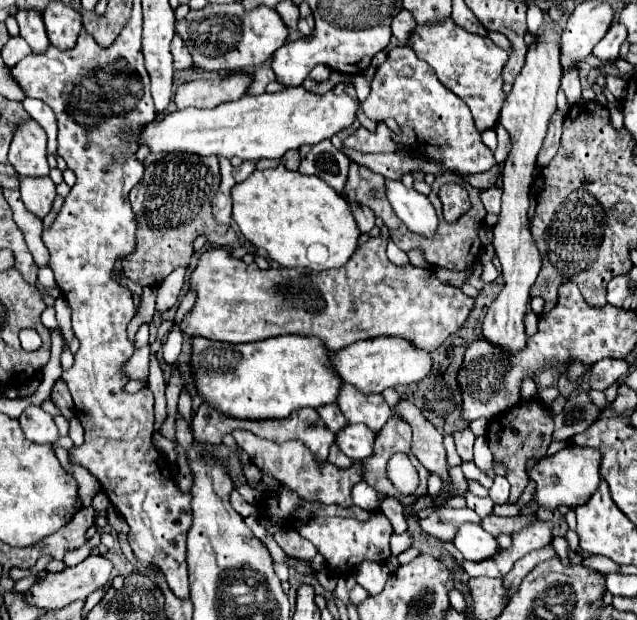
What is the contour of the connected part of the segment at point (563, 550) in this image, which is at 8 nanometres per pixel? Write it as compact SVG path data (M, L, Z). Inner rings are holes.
M554 538L554 548L556 548L558 556L560 556L560 562L562 562L564 566L570 566L572 562L570 562L570 558L568 558L568 552L570 552L568 542L566 542L564 538Z

